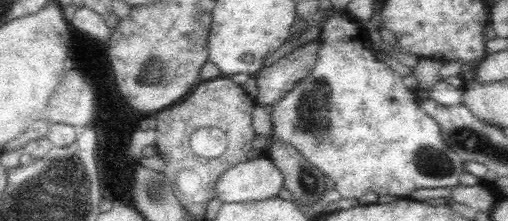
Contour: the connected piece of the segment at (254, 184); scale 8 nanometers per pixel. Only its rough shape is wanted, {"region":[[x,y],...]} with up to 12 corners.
{"region":[[266,157],[239,162],[218,179],[223,203],[277,197],[282,173]]}

